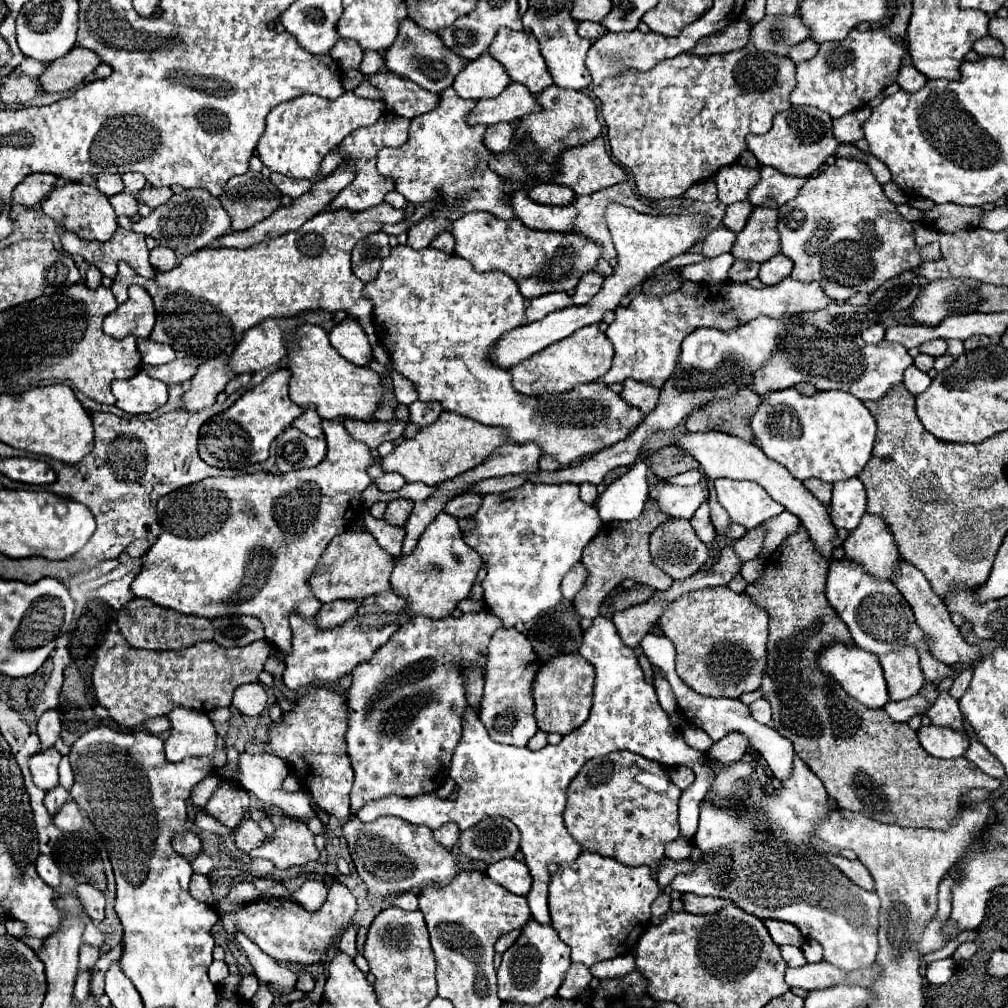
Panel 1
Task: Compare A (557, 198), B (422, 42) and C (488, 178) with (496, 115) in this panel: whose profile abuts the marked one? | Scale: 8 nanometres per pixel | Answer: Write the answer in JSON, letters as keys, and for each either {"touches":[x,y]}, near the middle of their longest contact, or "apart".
{"A":"apart","B":"apart","C":{"touches":[474,124]}}

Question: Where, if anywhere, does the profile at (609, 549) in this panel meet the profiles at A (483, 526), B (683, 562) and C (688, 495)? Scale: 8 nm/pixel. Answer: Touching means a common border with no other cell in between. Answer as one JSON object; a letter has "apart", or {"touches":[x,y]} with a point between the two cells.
{"A":{"touches":[589,541]},"B":{"touches":[651,555]},"C":{"touches":[659,506]}}

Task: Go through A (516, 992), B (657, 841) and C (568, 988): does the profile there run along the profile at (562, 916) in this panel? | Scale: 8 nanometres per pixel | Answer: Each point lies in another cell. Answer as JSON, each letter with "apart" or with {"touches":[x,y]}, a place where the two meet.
{"A":{"touches":[562,940]},"B":{"touches":[618,860]},"C":{"touches":[581,963]}}

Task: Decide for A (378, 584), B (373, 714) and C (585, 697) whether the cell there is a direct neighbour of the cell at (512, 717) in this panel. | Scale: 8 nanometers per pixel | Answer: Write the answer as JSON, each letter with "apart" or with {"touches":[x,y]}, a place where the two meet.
{"A":"apart","B":{"touches":[487,646]},"C":{"touches":[533,697]}}

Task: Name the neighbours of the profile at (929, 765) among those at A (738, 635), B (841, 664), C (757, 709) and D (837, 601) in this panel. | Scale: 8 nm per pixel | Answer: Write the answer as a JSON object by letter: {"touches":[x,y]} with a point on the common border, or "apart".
{"A":{"touches":[767,635]},"B":{"touches":[837,681]},"C":{"touches":[770,706]},"D":{"touches":[835,610]}}

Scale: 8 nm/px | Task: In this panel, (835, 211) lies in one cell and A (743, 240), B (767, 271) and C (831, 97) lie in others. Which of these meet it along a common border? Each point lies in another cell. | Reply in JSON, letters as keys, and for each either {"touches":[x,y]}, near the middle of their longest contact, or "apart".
{"A":{"touches":[778,230]},"B":{"touches":[790,259]},"C":"apart"}

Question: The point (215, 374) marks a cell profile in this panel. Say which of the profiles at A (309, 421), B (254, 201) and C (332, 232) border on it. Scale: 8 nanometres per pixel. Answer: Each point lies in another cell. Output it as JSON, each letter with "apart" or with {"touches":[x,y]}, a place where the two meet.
{"A":"apart","B":"apart","C":{"touches":[213,357]}}

